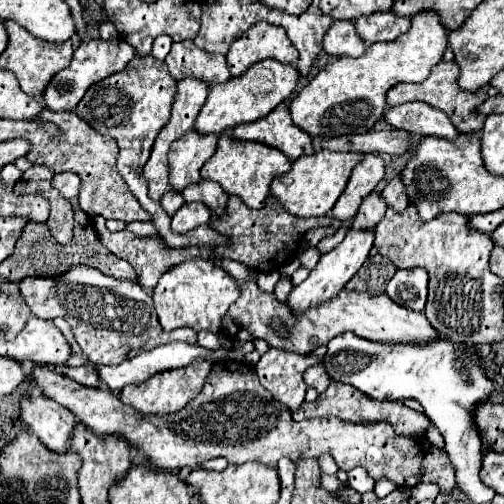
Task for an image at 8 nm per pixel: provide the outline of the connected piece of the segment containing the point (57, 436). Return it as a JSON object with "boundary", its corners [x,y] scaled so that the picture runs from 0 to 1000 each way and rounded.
{"boundary":[[[44,786],[40,825],[63,857],[103,893],[131,897],[151,825],[95,786]]]}

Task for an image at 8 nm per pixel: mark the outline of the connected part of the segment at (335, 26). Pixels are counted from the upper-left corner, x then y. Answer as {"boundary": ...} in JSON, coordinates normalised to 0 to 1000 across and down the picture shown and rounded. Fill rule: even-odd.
{"boundary":[[[663,40],[643,71],[639,95],[659,111],[718,111],[726,87],[710,75],[698,40]]]}

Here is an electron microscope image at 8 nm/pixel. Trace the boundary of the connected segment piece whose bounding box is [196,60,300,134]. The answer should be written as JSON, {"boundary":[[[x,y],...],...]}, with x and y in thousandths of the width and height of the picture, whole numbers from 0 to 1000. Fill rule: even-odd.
{"boundary":[[[516,119],[500,127],[480,151],[456,155],[452,163],[417,175],[409,206],[389,234],[389,258],[397,266],[440,266],[444,258],[464,254],[472,246],[516,238],[587,179],[591,159],[595,143],[587,127],[560,127],[552,119]]]}

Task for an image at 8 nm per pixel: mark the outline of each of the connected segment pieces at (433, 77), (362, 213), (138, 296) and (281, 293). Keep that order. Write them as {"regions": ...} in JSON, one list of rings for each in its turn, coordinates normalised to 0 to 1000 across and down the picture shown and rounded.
{"regions":[[[[873,123],[857,135],[857,147],[833,163],[833,167],[786,167],[774,183],[770,183],[770,210],[790,210],[798,202],[810,202],[810,198],[833,198],[833,202],[845,202],[869,218],[877,218],[893,238],[897,246],[905,250],[905,258],[913,262],[940,262],[940,258],[956,258],[960,250],[960,238],[964,230],[960,226],[948,226],[948,210],[972,194],[972,171],[956,171],[952,179],[944,183],[921,183],[913,171],[909,171],[909,151],[913,151],[913,131],[905,123]]],[[[742,377],[742,381],[718,401],[718,409],[714,409],[714,417],[710,417],[698,448],[702,448],[702,452],[722,452],[722,456],[726,456],[726,452],[746,452],[750,440],[754,440],[754,433],[762,429],[766,413],[770,413],[770,405],[766,405],[762,393],[754,389],[754,381]]],[[[147,528],[119,552],[48,552],[36,567],[44,591],[75,631],[107,635],[119,627],[143,647],[151,679],[187,726],[238,722],[286,694],[302,694],[345,675],[369,683],[393,679],[393,659],[381,651],[353,651],[345,659],[321,655],[302,591],[274,560],[214,552],[175,528]]],[[[556,548],[556,556],[552,556],[548,567],[544,567],[544,583],[548,583],[548,591],[552,591],[556,599],[567,599],[567,591],[571,591],[571,583],[575,583],[579,571],[583,571],[583,567],[579,567],[579,556],[575,556],[571,548]]]]}

